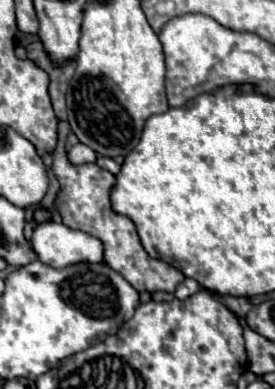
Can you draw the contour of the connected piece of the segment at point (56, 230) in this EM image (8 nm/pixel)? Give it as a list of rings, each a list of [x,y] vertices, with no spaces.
[[[53,220],[35,224],[31,248],[37,258],[51,268],[73,262],[101,262],[101,242],[97,242],[97,238]]]

